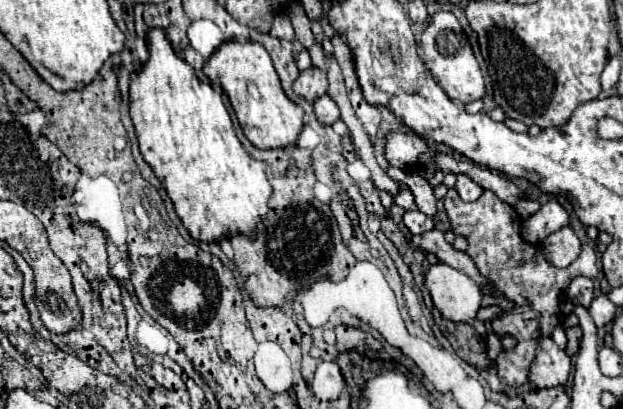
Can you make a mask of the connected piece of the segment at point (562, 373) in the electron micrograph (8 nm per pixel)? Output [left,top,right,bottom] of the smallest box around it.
[530,338,570,388]

